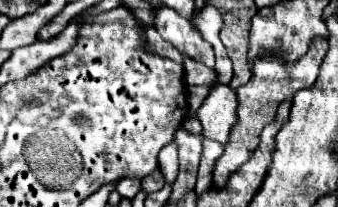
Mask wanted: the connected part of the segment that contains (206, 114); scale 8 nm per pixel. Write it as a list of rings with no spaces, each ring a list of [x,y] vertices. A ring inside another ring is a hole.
[[[216,85],[212,89],[212,93],[208,95],[208,99],[202,103],[202,107],[196,111],[202,127],[204,127],[204,137],[208,139],[214,139],[218,141],[220,145],[226,145],[228,143],[228,135],[236,123],[236,107],[238,107],[238,101],[236,101],[236,91],[226,87],[226,85]]]

